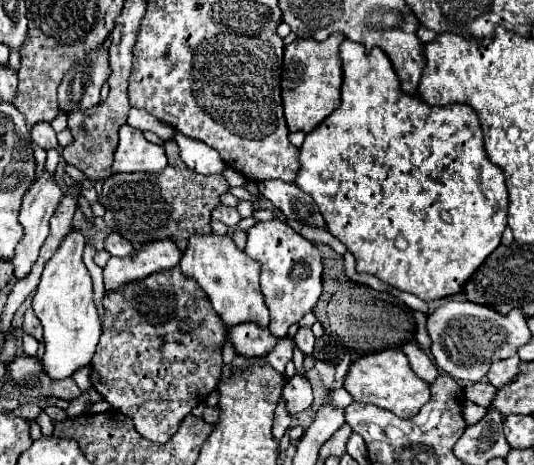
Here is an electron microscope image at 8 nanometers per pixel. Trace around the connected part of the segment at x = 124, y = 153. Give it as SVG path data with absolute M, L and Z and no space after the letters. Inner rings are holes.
M128 124L118 130L118 148L114 152L114 174L118 172L160 172L168 164L162 146L148 142L142 130Z

